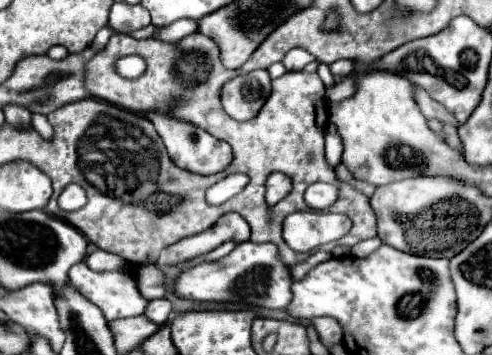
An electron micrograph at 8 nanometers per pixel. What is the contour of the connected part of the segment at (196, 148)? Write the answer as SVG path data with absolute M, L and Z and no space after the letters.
M150 112L146 114L146 118L154 124L156 132L160 134L160 138L164 140L164 146L168 150L168 156L170 160L178 166L178 168L184 168L188 172L194 172L194 174L216 174L222 172L230 162L232 162L232 148L228 142L224 140L218 140L214 136L210 136L206 130L202 128L196 128L194 124L190 122L182 122L182 120L176 120L168 114L160 114L160 112Z

